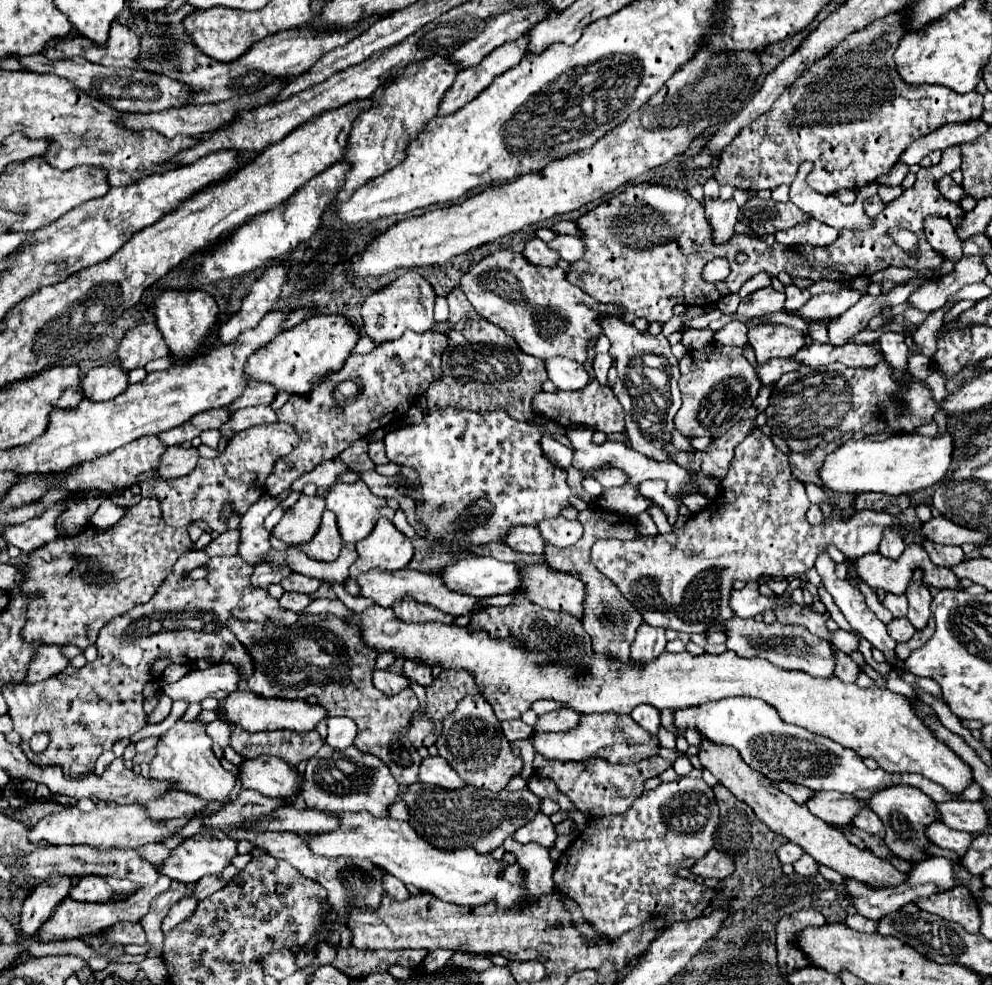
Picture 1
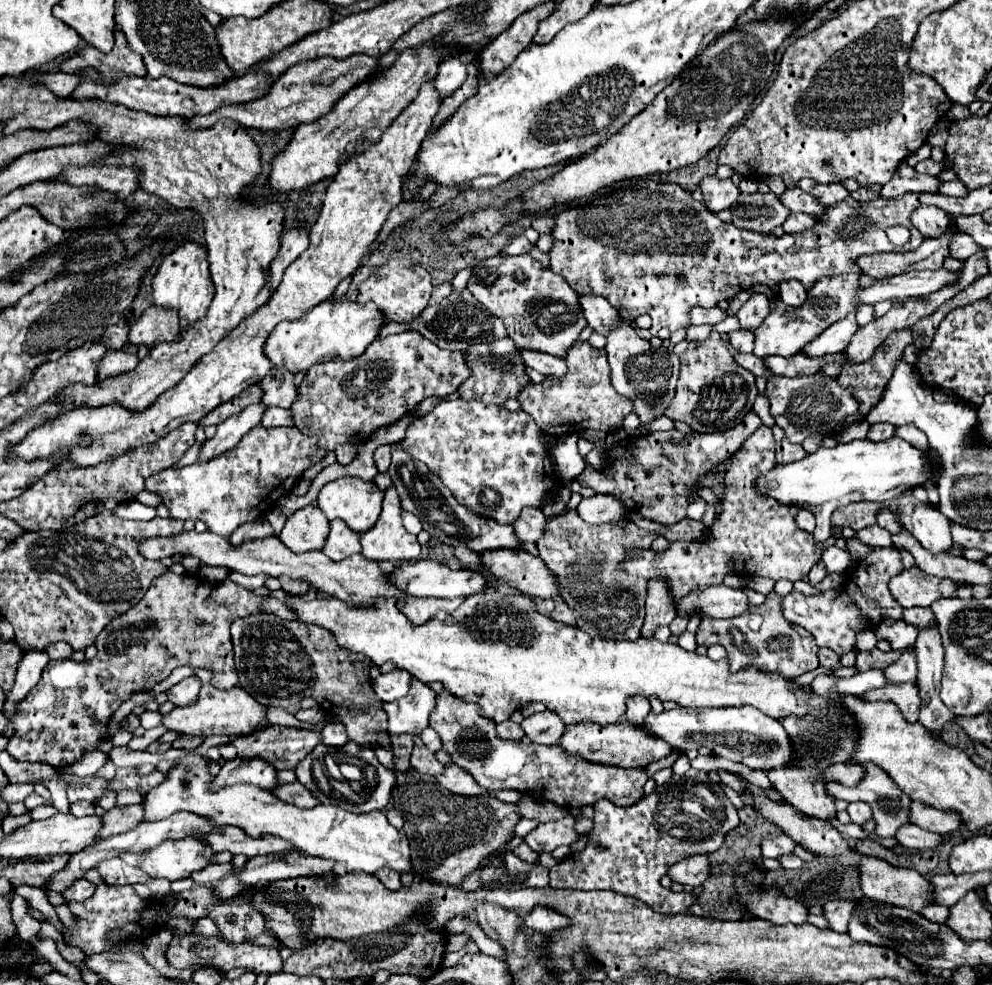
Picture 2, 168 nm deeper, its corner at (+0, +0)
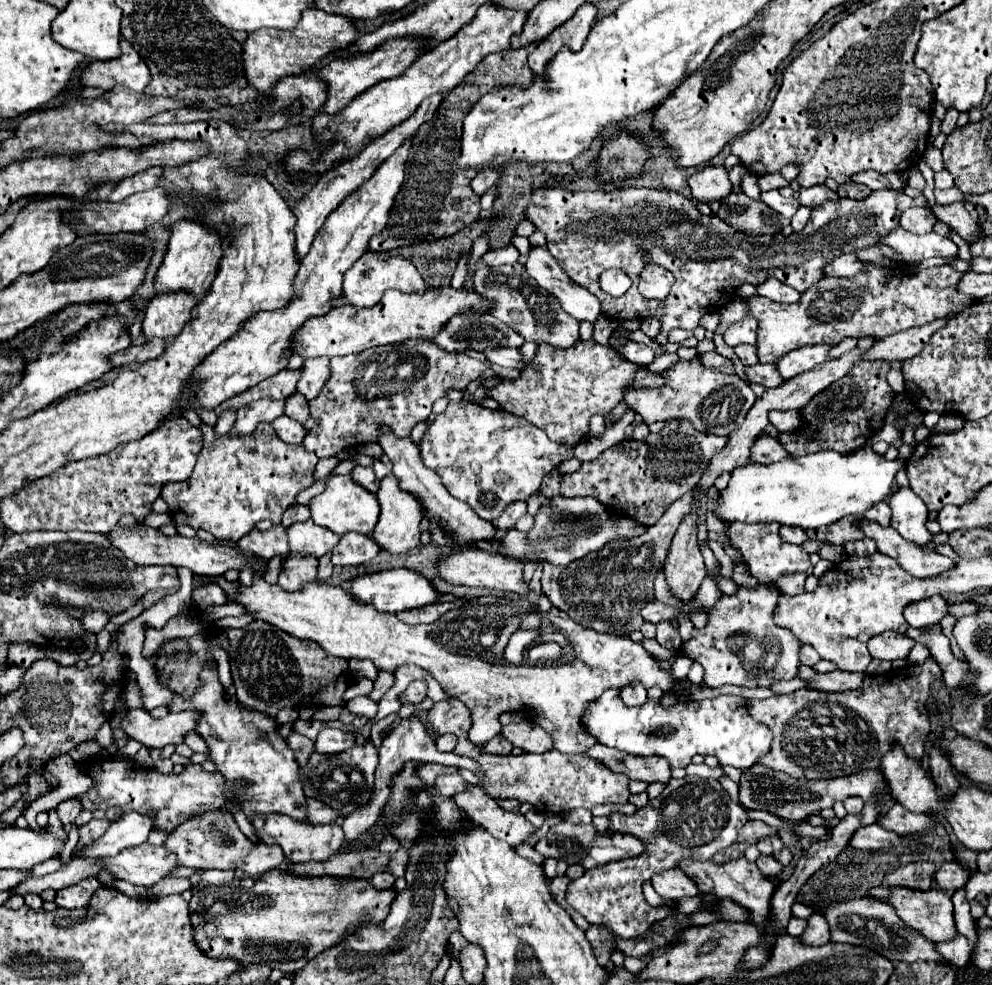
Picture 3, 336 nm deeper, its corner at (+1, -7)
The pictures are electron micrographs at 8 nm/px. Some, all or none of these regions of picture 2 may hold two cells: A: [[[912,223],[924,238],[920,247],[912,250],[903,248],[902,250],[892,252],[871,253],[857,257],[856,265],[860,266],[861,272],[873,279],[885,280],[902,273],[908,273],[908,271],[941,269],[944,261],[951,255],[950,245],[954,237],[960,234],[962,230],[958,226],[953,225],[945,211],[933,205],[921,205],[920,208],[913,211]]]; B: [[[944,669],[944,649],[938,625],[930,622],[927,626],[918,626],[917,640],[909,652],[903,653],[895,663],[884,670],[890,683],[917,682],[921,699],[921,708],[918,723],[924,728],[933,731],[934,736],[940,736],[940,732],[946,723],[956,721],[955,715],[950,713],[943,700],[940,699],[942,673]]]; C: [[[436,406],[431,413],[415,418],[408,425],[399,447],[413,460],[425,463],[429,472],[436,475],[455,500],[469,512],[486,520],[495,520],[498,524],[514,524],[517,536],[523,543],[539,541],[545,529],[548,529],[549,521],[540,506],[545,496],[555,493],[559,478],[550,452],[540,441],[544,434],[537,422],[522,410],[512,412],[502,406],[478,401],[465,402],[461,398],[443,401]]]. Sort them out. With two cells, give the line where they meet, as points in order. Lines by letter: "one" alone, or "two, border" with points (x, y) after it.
A: two, border (952, 225), (934, 238), (924, 238)
B: two, border (913, 649), (917, 667), (916, 681)
C: two, border (539, 508), (524, 507), (514, 524)

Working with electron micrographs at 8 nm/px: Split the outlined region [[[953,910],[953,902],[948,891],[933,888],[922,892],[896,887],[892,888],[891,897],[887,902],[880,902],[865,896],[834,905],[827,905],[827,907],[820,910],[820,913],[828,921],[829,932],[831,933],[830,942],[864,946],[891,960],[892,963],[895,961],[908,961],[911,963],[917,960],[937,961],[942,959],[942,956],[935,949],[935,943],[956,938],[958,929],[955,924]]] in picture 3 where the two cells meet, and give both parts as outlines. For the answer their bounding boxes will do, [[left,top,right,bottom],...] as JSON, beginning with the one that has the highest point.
[[887,887,958,942],[820,896,942,963]]

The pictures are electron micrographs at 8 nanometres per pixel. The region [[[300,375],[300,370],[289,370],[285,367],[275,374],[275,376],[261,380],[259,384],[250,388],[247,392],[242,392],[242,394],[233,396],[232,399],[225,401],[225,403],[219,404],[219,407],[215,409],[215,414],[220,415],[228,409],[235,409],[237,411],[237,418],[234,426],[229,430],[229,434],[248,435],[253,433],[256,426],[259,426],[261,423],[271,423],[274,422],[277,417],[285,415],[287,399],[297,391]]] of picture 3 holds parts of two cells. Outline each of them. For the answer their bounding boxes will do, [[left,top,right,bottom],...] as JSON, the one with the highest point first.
[[215,367,300,415],[229,399,287,435]]

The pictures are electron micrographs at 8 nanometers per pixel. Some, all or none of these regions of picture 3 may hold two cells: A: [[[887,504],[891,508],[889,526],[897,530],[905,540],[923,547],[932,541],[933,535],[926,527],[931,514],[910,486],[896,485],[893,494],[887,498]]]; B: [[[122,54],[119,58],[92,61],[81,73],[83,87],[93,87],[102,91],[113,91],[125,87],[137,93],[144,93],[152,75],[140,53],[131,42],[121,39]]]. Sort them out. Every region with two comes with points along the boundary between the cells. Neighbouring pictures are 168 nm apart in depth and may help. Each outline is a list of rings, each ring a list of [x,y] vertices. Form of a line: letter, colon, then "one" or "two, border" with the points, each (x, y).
A: one
B: one

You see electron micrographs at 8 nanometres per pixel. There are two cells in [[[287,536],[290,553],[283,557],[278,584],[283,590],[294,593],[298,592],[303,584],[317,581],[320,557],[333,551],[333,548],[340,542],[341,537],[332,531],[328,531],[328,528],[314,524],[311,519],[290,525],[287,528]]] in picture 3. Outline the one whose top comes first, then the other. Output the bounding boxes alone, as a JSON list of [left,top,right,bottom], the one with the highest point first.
[[287,519,341,557],[278,553,319,593]]

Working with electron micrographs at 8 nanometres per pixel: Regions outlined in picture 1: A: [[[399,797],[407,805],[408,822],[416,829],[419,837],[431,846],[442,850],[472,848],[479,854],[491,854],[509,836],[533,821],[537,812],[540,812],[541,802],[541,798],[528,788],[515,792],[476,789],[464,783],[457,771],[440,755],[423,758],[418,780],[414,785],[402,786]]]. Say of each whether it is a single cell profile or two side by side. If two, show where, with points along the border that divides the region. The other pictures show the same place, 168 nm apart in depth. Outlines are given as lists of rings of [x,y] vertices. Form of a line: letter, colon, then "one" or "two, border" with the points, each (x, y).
A: two, border (418, 780), (451, 789), (466, 785)

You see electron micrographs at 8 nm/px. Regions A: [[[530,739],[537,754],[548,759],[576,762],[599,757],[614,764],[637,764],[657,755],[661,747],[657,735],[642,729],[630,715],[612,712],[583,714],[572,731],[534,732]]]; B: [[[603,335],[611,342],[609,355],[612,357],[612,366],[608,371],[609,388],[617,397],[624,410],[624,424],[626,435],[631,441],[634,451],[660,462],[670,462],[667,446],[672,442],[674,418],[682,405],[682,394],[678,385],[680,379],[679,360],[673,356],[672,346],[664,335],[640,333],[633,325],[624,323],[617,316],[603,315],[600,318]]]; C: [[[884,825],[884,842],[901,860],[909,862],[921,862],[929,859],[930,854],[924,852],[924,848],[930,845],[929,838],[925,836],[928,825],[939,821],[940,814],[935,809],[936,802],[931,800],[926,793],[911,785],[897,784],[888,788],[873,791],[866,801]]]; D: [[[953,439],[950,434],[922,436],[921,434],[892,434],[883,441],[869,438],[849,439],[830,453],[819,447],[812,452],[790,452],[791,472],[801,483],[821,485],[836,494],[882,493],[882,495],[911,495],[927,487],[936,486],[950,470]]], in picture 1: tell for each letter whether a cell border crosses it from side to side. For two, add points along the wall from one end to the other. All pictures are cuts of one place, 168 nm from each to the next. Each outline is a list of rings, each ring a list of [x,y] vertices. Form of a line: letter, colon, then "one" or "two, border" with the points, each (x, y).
A: one
B: one
C: one
D: two, border (828, 451), (818, 468), (818, 477), (821, 484)

